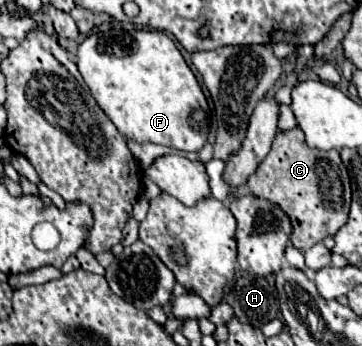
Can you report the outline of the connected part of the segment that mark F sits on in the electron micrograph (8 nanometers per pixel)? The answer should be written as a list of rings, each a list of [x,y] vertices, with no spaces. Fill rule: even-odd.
[[[113,21],[111,27],[89,35],[77,53],[77,67],[85,79],[97,105],[111,117],[115,127],[127,139],[137,143],[157,143],[181,151],[199,151],[209,137],[209,105],[197,83],[193,71],[185,63],[177,45],[163,31],[147,29],[123,29],[121,23]]]

